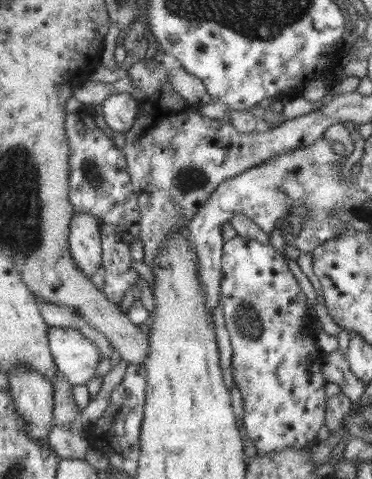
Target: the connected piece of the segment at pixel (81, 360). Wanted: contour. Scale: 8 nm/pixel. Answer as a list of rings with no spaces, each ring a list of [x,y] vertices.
[[[50,326],[49,349],[57,369],[71,385],[86,385],[95,376],[100,351],[77,330]]]

